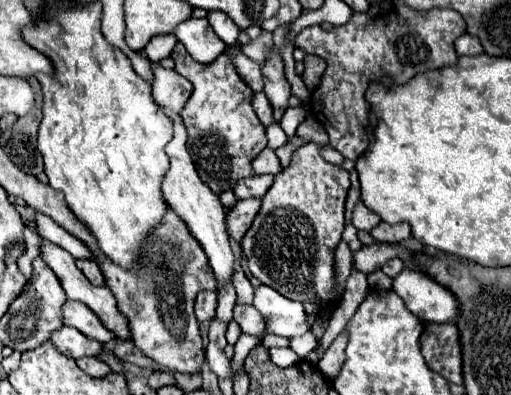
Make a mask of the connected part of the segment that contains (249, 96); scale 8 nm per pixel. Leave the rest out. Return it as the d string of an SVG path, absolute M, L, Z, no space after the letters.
M177 42L171 58L175 60L175 70L193 84L193 96L181 112L189 136L187 150L201 180L219 196L221 192L233 190L241 178L249 178L255 174L251 162L267 146L265 126L253 112L253 92L237 76L229 56L221 54L211 64L199 64L189 56L185 46Z

